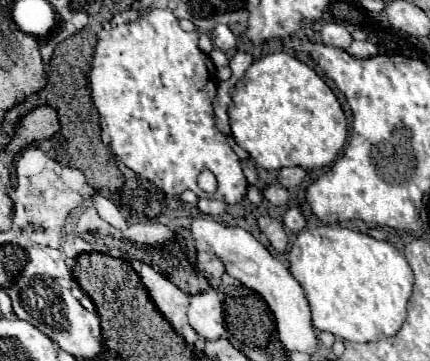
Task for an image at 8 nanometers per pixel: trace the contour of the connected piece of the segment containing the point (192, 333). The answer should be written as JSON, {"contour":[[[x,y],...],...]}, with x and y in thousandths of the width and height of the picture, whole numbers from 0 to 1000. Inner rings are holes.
{"contour":[[[309,723],[309,734],[314,734],[333,789],[342,795],[347,823],[356,828],[365,856],[379,867],[379,878],[402,900],[402,911],[435,950],[453,950],[463,939],[458,917],[435,889],[440,823],[412,789],[402,789],[393,773],[384,773],[374,756],[356,751],[347,734],[319,729],[319,723]]]}

